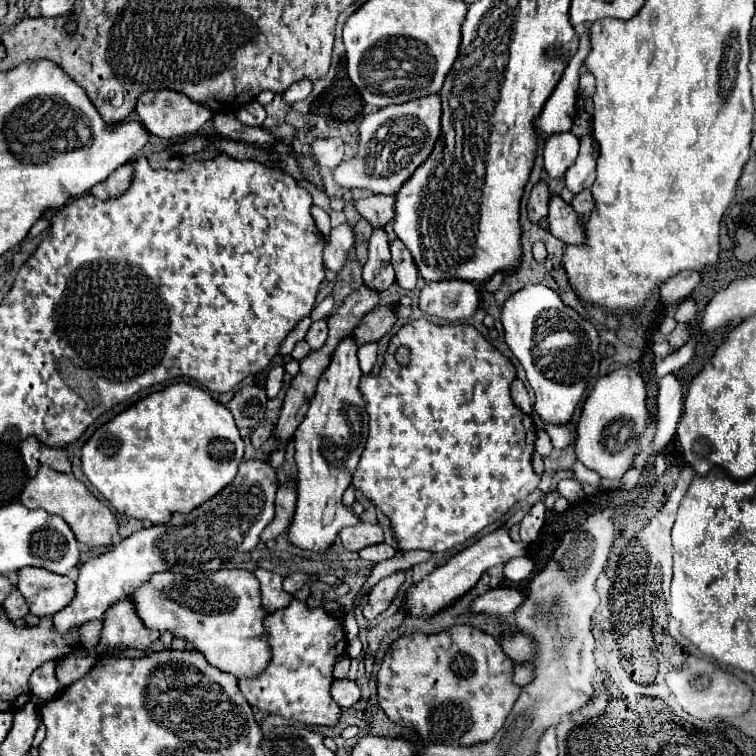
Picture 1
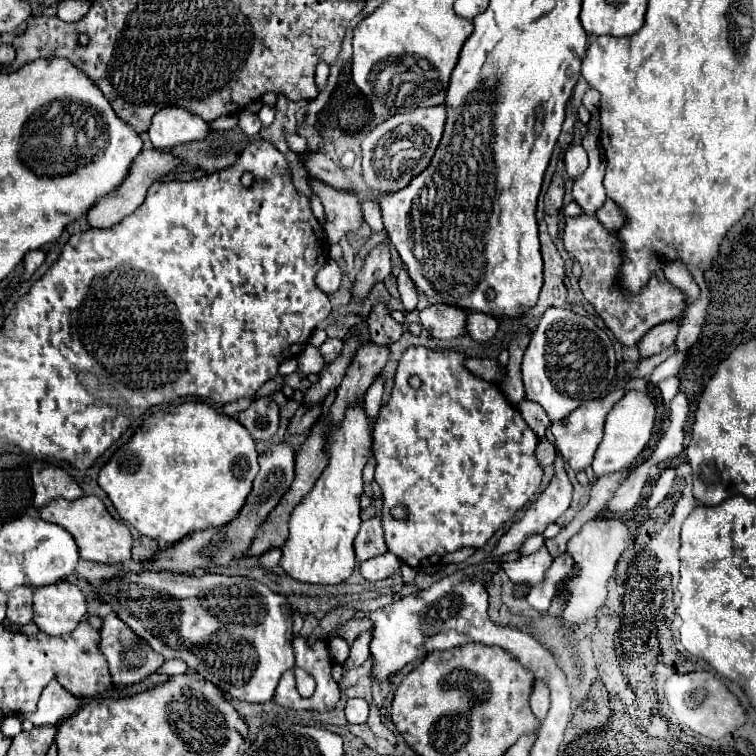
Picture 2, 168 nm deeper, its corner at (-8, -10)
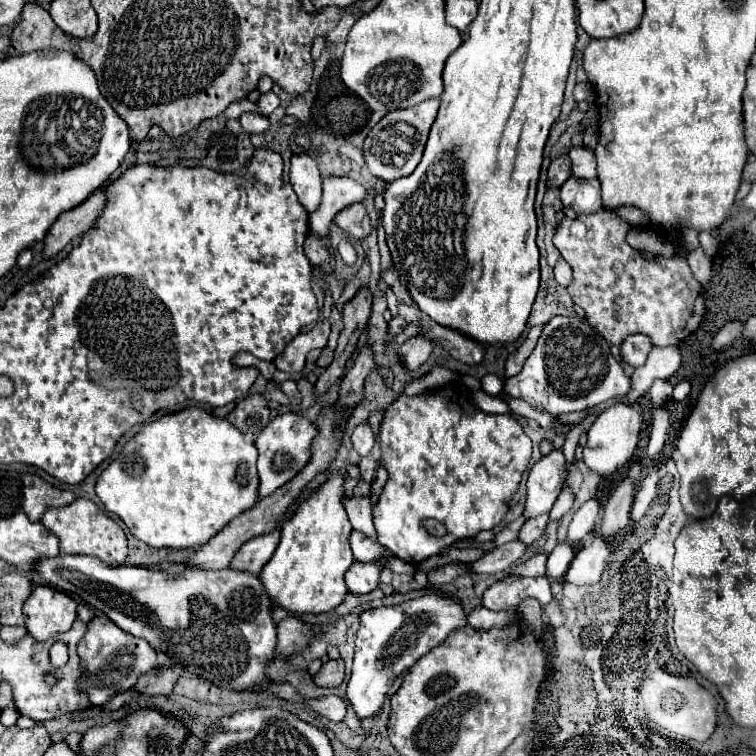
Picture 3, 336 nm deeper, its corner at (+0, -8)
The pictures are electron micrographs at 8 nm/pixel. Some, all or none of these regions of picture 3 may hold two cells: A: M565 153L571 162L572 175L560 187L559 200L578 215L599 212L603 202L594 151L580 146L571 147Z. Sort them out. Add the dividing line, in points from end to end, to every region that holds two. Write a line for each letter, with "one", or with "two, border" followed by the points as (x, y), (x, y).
A: two, border (572, 175), (584, 178), (597, 177)

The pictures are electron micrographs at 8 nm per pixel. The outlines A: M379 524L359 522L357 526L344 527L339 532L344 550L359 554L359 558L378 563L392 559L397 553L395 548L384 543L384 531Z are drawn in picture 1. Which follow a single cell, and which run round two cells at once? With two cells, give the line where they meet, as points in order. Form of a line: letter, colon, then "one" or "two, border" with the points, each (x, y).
A: two, border (383, 543), (373, 543), (356, 552)

